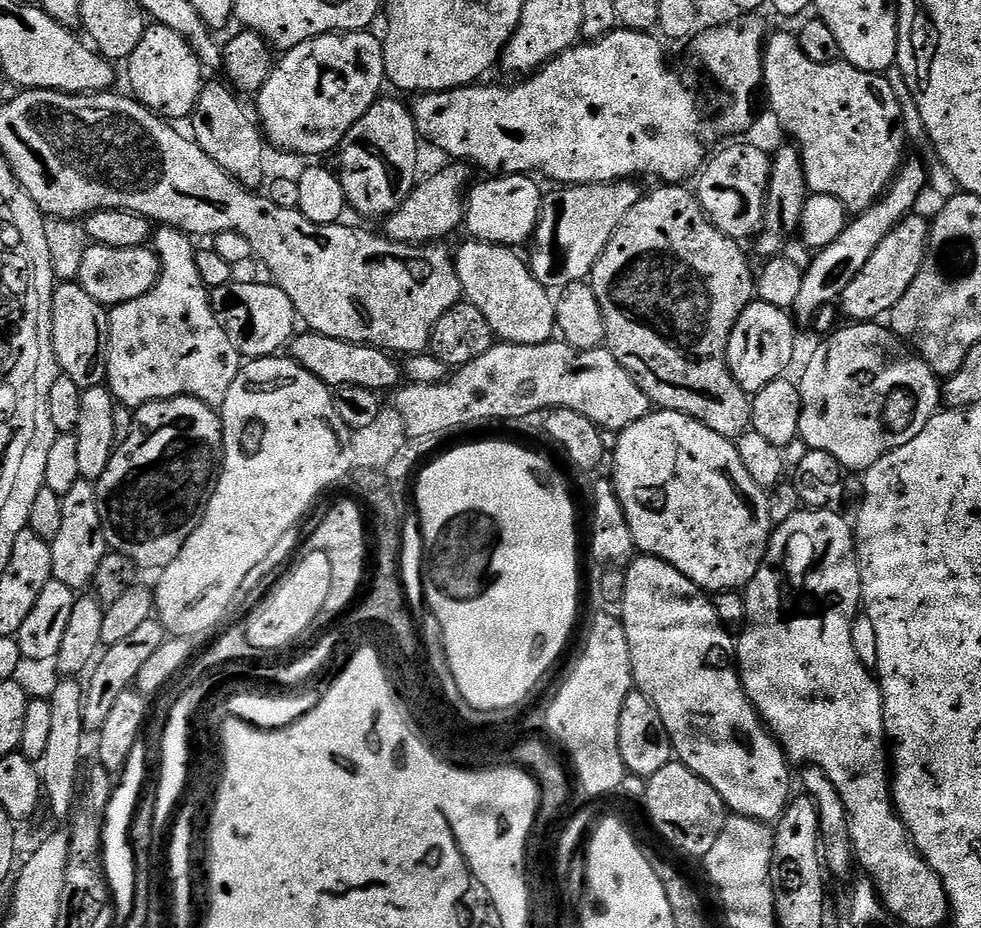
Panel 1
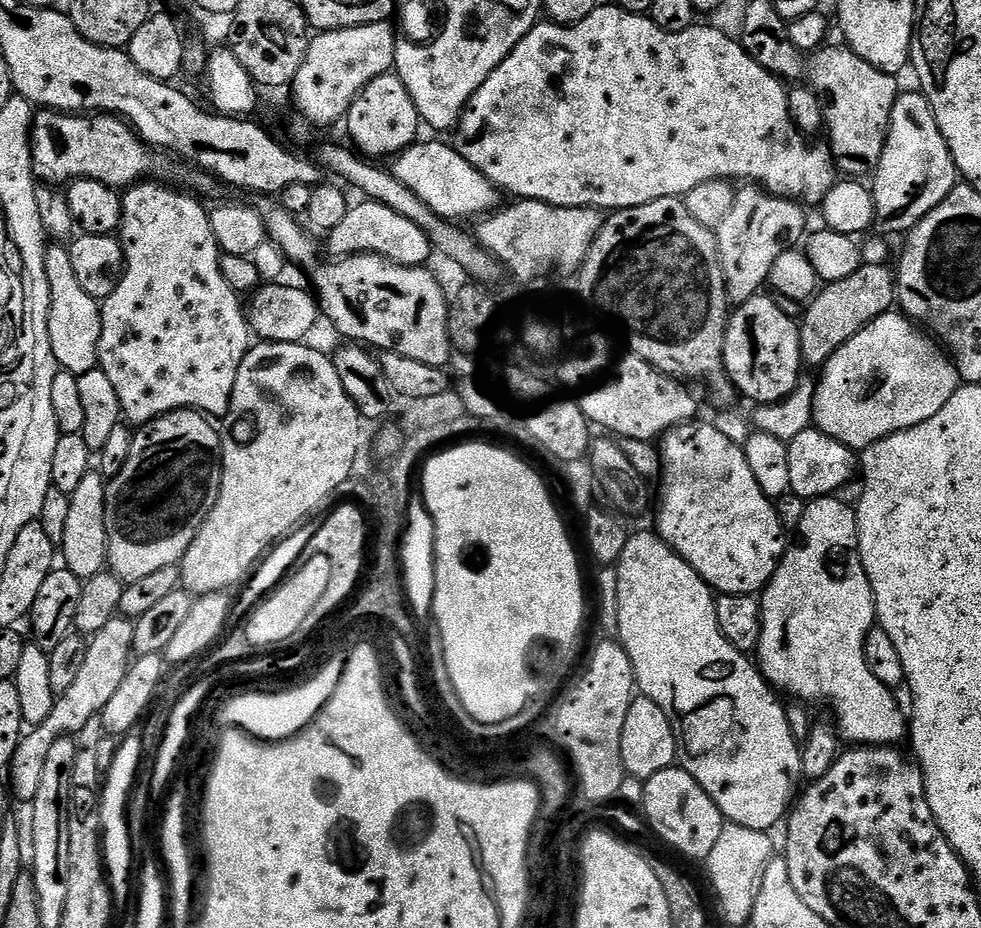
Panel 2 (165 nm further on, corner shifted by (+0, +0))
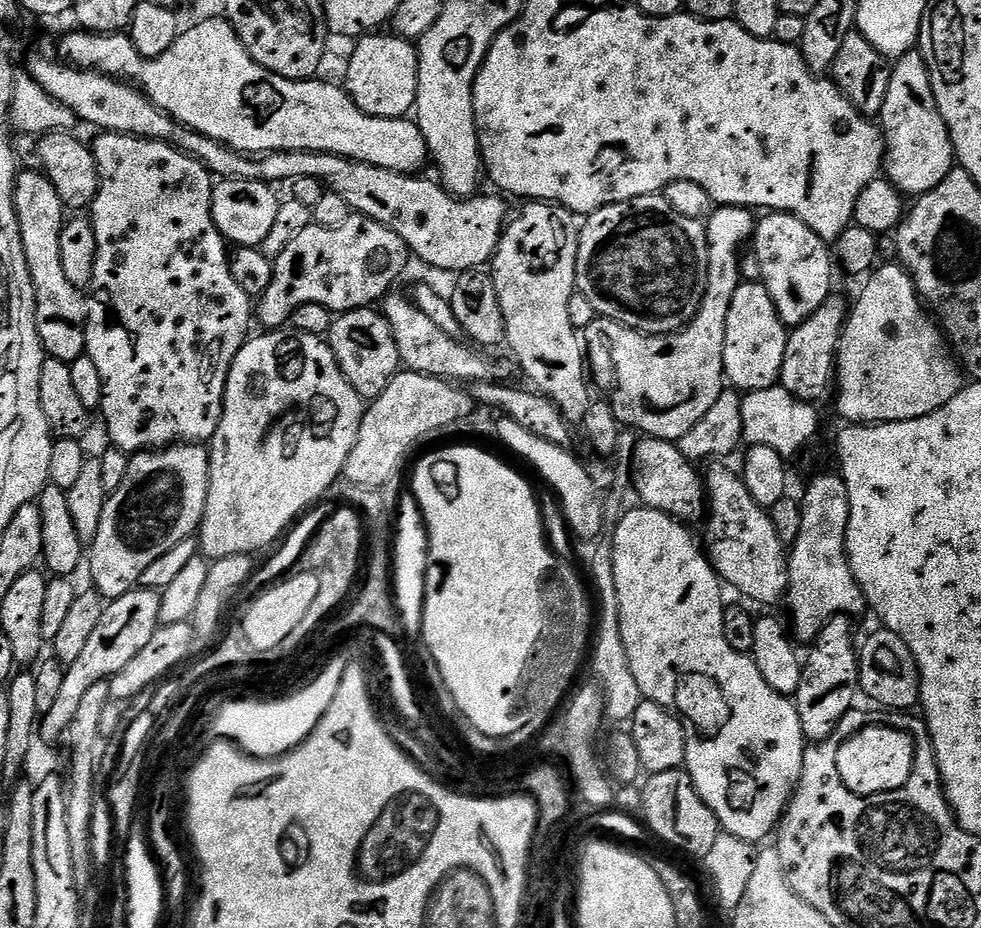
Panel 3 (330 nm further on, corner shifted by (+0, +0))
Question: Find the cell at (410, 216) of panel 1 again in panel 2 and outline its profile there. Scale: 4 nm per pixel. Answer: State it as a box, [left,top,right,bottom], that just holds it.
[327,198,434,268]

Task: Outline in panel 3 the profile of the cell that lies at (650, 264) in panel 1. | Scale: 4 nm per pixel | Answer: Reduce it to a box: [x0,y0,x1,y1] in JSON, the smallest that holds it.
[576,194,708,336]

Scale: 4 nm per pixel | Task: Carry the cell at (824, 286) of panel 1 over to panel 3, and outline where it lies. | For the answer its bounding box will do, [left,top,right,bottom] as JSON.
[878,50,956,198]

